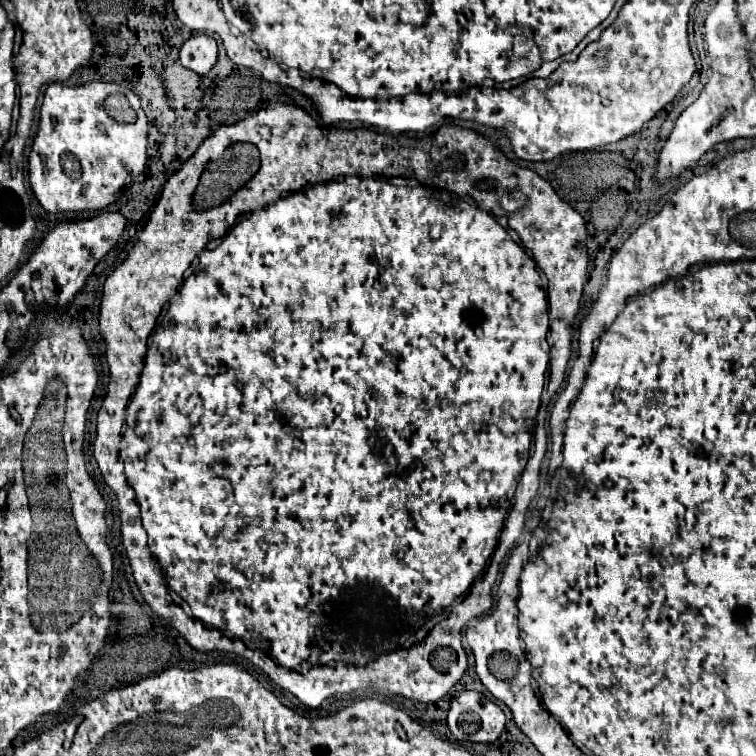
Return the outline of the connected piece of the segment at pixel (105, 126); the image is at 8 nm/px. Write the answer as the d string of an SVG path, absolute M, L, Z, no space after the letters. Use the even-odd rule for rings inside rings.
M88 82L82 86L48 84L40 108L40 128L36 132L30 156L28 176L30 188L48 212L82 212L100 210L114 202L124 188L126 178L136 178L146 166L148 120L140 102L126 94L136 110L136 122L114 122L102 102L108 94L120 92L122 86L110 82Z

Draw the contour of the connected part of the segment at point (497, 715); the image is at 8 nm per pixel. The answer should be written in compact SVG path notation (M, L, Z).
M460 692L448 710L448 728L458 740L494 742L506 724L502 708L480 692Z

